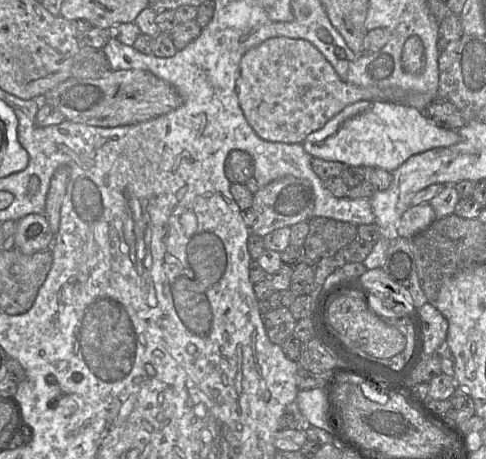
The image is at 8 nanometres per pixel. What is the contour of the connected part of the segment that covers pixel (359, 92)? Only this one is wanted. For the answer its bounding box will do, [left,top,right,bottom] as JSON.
[237,37,410,143]

